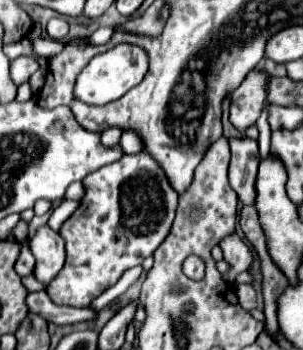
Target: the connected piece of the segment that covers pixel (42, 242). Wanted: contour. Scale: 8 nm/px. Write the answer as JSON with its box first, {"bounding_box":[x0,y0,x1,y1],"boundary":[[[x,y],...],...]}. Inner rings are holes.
{"bounding_box":[29,226,65,284],"boundary":[[[41,226],[37,230],[37,234],[29,240],[31,252],[37,260],[33,276],[41,282],[41,284],[49,284],[53,280],[53,276],[59,274],[59,270],[65,264],[65,244],[63,238],[59,236],[59,232],[51,230],[49,226]]]}

